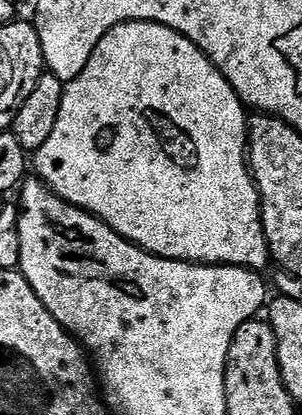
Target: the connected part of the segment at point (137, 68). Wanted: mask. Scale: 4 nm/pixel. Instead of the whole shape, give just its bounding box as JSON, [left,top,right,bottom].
[32,20,271,270]

